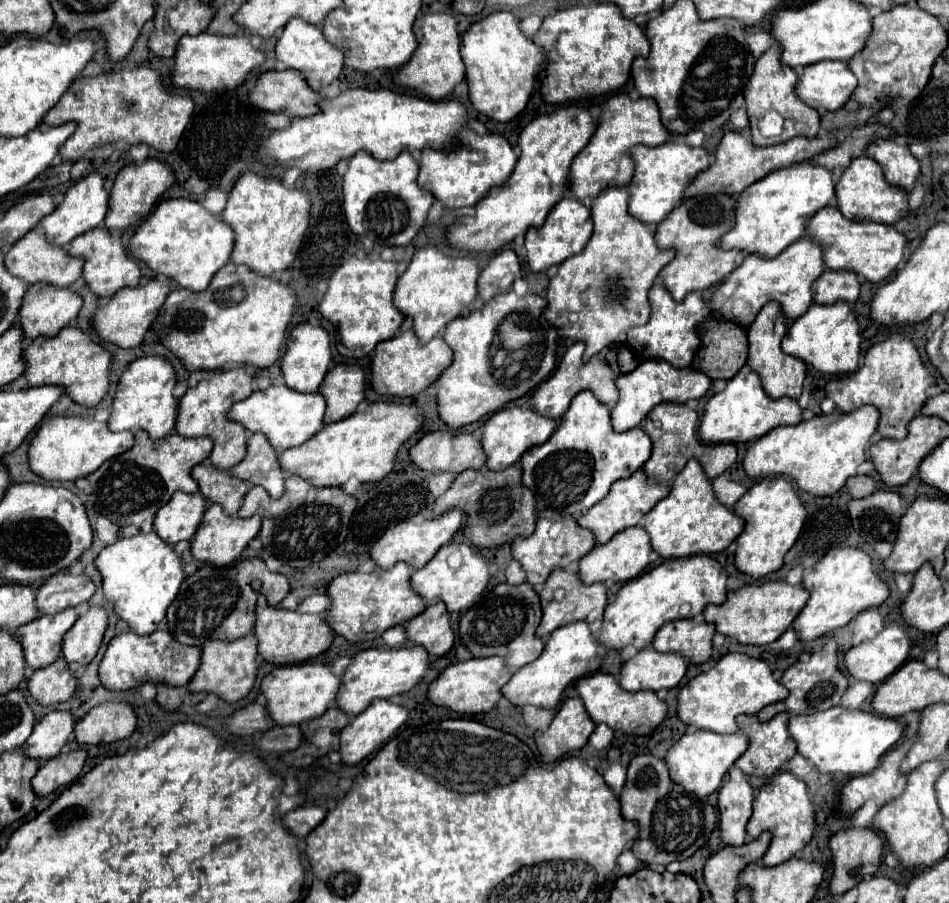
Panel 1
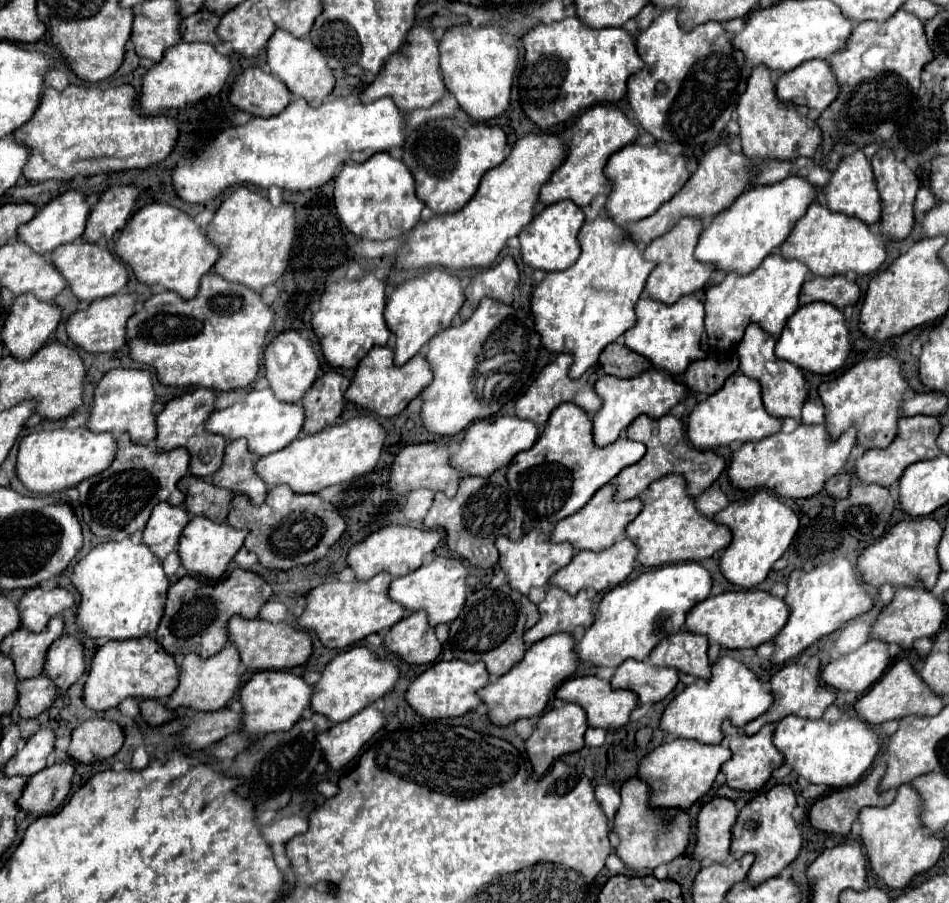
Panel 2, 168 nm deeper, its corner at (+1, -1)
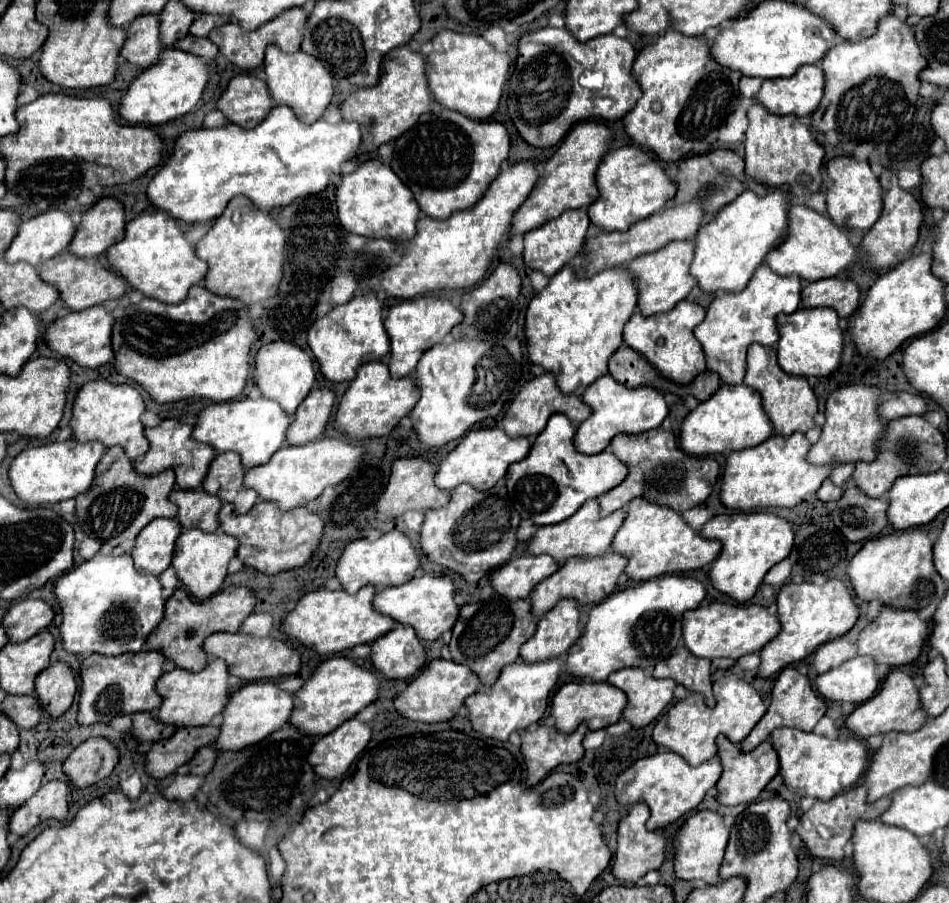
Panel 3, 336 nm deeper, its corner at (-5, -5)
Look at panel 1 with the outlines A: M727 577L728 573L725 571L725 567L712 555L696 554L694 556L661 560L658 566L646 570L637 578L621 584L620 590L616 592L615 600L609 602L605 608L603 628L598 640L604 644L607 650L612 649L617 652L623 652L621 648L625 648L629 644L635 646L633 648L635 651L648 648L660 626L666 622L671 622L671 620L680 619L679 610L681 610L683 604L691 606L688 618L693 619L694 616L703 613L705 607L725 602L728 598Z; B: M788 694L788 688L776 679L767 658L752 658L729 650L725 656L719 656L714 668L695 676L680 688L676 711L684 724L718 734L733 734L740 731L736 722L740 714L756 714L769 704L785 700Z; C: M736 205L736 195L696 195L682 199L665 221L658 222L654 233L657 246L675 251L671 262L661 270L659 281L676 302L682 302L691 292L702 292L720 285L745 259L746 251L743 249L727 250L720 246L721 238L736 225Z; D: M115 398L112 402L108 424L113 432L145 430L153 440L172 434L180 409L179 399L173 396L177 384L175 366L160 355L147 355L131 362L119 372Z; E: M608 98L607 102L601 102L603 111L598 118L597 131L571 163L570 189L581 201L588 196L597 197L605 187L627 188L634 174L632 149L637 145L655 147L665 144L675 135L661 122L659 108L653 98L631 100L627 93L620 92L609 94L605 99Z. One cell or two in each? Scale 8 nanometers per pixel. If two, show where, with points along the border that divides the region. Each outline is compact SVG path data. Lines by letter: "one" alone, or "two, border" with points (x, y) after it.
A: one
B: one
C: one
D: one
E: one

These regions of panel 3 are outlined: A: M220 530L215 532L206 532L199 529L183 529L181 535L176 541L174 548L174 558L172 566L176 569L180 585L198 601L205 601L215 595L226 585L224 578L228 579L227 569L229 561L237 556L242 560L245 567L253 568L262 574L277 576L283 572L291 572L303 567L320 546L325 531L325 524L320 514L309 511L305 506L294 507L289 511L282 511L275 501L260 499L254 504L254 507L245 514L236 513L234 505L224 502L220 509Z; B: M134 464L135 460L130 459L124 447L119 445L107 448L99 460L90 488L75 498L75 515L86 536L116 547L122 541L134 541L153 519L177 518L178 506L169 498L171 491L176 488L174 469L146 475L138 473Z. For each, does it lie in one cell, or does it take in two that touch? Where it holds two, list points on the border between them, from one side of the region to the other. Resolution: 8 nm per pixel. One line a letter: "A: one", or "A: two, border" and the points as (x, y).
A: two, border (220, 530), (238, 539), (237, 555)
B: one

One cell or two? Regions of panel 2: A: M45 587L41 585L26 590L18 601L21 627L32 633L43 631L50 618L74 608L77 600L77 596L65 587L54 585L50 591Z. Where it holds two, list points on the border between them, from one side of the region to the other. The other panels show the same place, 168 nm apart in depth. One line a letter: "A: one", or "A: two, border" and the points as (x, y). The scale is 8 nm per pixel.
A: one

